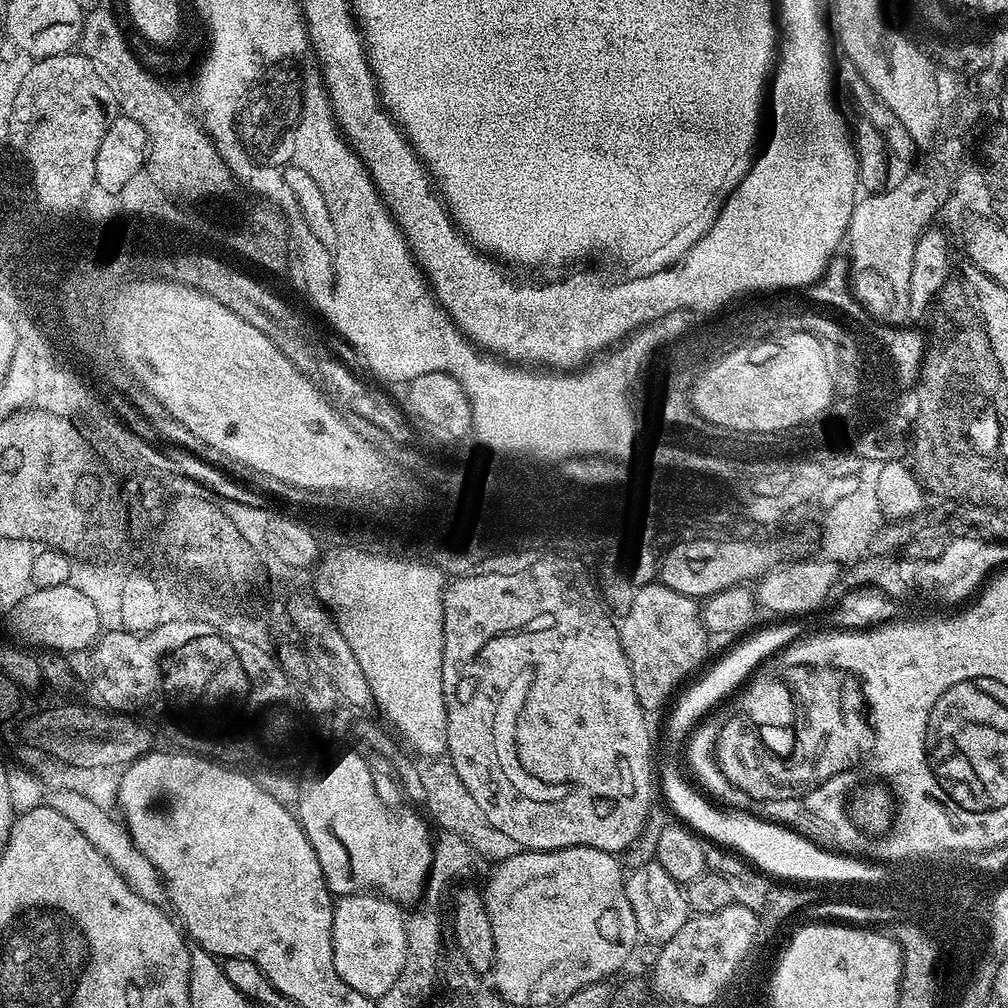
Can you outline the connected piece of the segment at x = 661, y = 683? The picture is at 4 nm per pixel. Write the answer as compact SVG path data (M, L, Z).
M659 582L641 584L635 589L630 610L619 621L618 627L622 650L630 662L630 674L634 678L634 694L638 694L638 702L645 712L652 714L655 713L655 708L662 707L664 703L667 705L677 695L681 685L689 678L695 677L705 667L709 659L710 634L704 628L700 609L701 605L693 597L678 594L678 590L670 590Z

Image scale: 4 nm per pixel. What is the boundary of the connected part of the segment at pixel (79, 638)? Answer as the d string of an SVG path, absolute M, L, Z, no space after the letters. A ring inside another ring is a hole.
M69 582L62 586L36 588L18 602L10 613L10 619L21 645L33 644L32 648L36 650L53 648L56 652L71 654L76 648L88 652L101 639L102 623L97 601L93 597L91 600L82 589L74 585Z

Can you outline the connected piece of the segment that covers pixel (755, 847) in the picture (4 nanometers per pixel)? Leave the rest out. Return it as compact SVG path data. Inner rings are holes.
M784 618L776 623L780 624L772 624L769 628L757 627L743 638L737 639L733 643L736 645L721 660L714 661L715 659L713 659L675 697L674 703L671 705L672 713L669 714L668 721L664 724L664 749L661 752L659 749L658 752L658 792L659 795L660 792L664 795L660 795L663 803L679 823L685 824L697 836L704 836L721 849L722 847L733 848L731 851L739 854L745 861L751 862L753 858L772 858L770 842L776 842L776 862L757 862L755 864L760 872L773 879L796 884L846 882L853 885L858 883L858 870L862 869L862 860L857 857L847 857L844 853L830 852L812 842L808 848L804 848L802 844L794 846L790 840L801 837L799 832L793 832L790 828L773 824L770 820L761 820L759 816L753 816L751 819L739 815L724 816L715 808L708 807L708 804L705 804L696 792L692 792L696 784L682 767L682 753L685 751L686 741L692 731L699 726L701 720L709 712L716 711L733 694L739 692L751 680L752 675L760 669L760 665L765 660L783 652L784 648L790 647L805 635L806 630L800 625L799 619ZM680 764L682 769L680 769Z

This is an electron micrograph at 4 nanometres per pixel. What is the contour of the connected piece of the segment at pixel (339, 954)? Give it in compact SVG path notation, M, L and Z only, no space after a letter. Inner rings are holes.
M371 892L339 897L332 909L332 945L334 966L342 974L342 982L354 986L358 994L384 996L399 981L406 966L406 930L405 909L395 900Z

